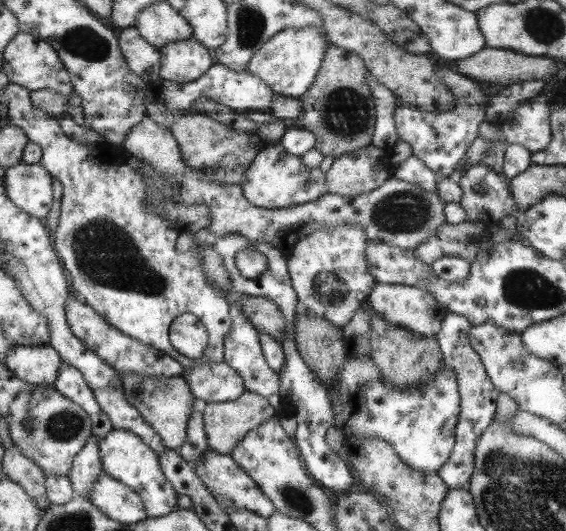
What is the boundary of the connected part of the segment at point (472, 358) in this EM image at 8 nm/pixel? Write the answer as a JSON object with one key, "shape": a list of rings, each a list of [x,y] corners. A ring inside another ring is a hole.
{"shape":[[[447,312],[441,331],[436,335],[444,358],[443,364],[455,373],[458,393],[460,394],[460,413],[455,427],[456,442],[449,460],[437,472],[450,489],[465,489],[470,486],[470,478],[474,471],[474,453],[475,448],[477,448],[477,440],[483,436],[485,428],[492,423],[496,413],[496,402],[500,395],[500,392],[487,376],[480,356],[471,347],[469,341],[471,328],[472,326],[463,316]]]}

